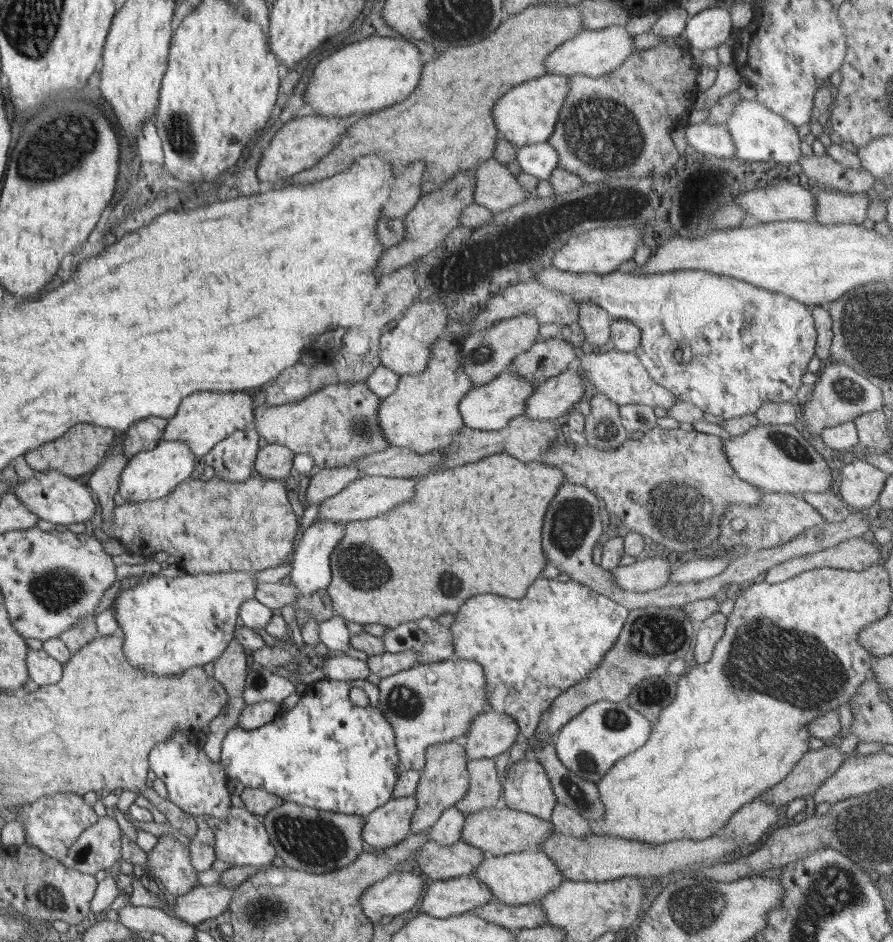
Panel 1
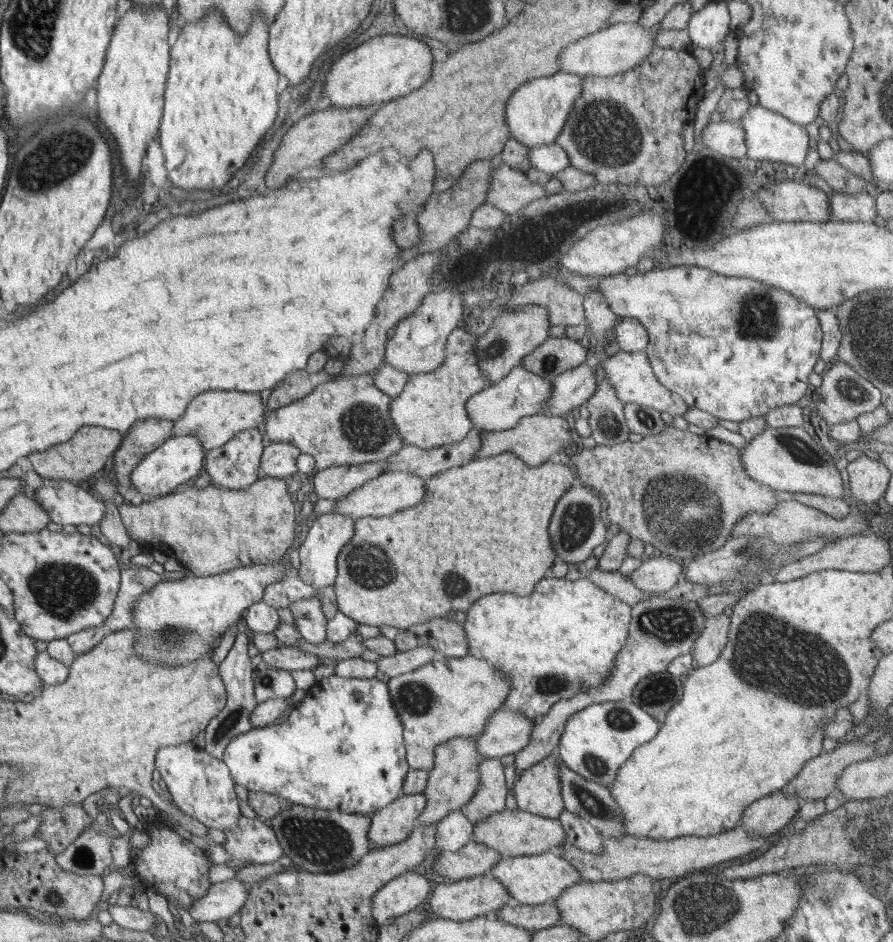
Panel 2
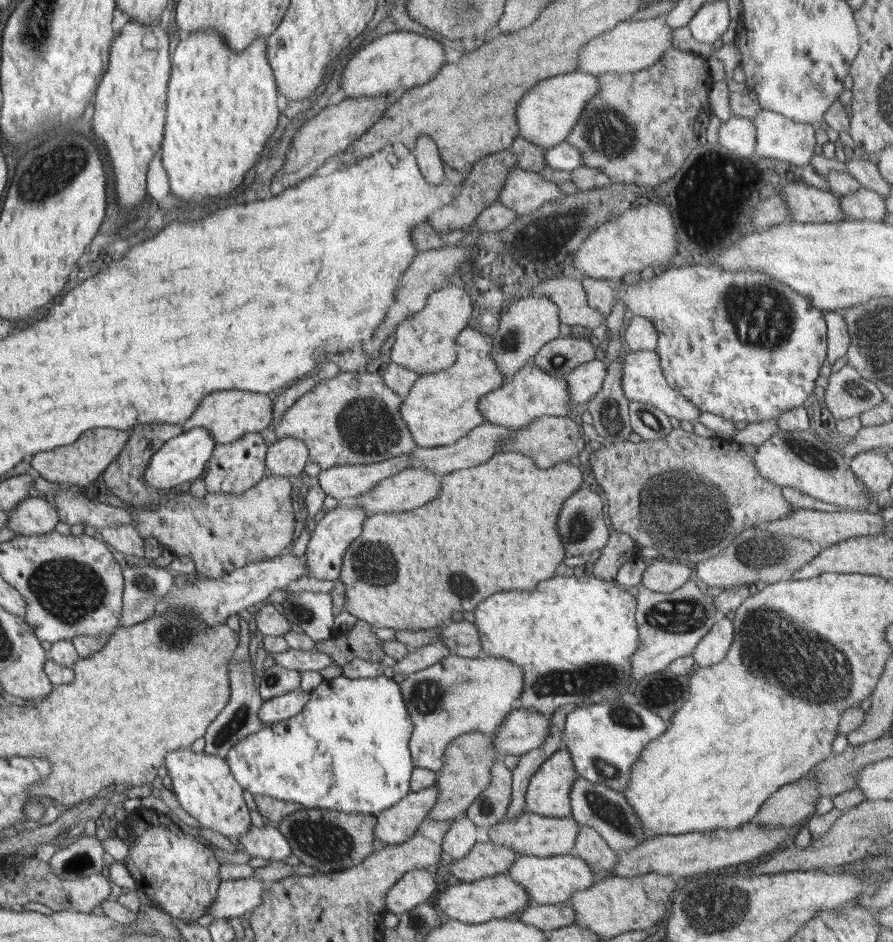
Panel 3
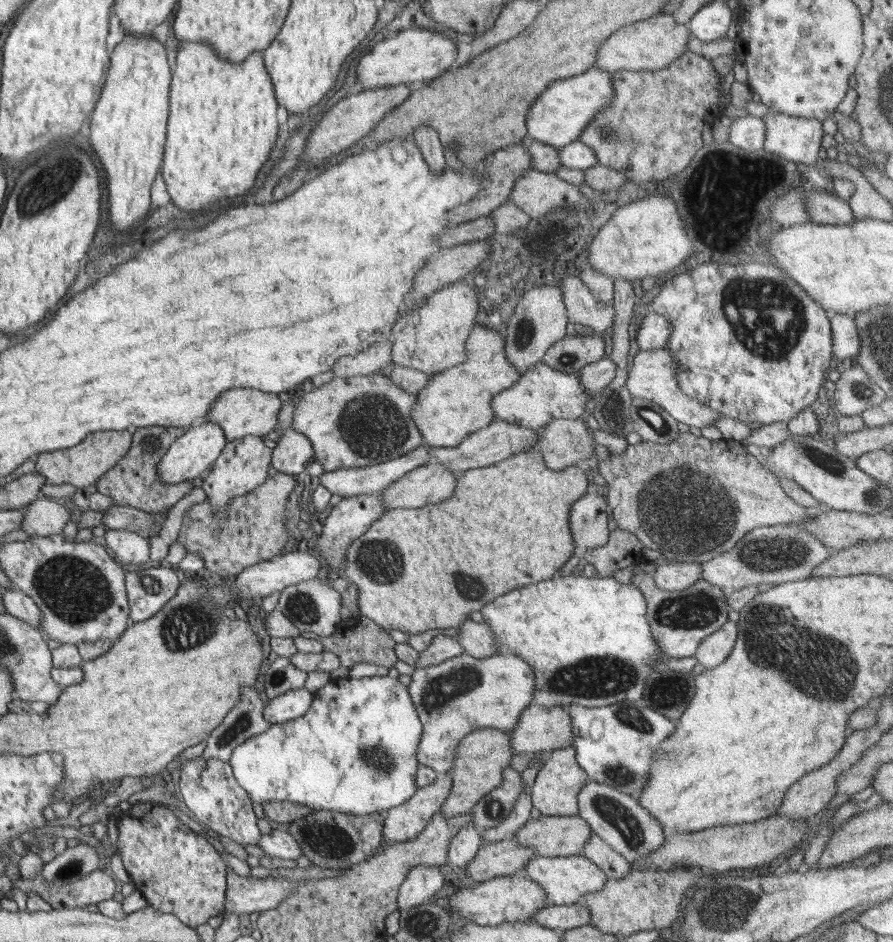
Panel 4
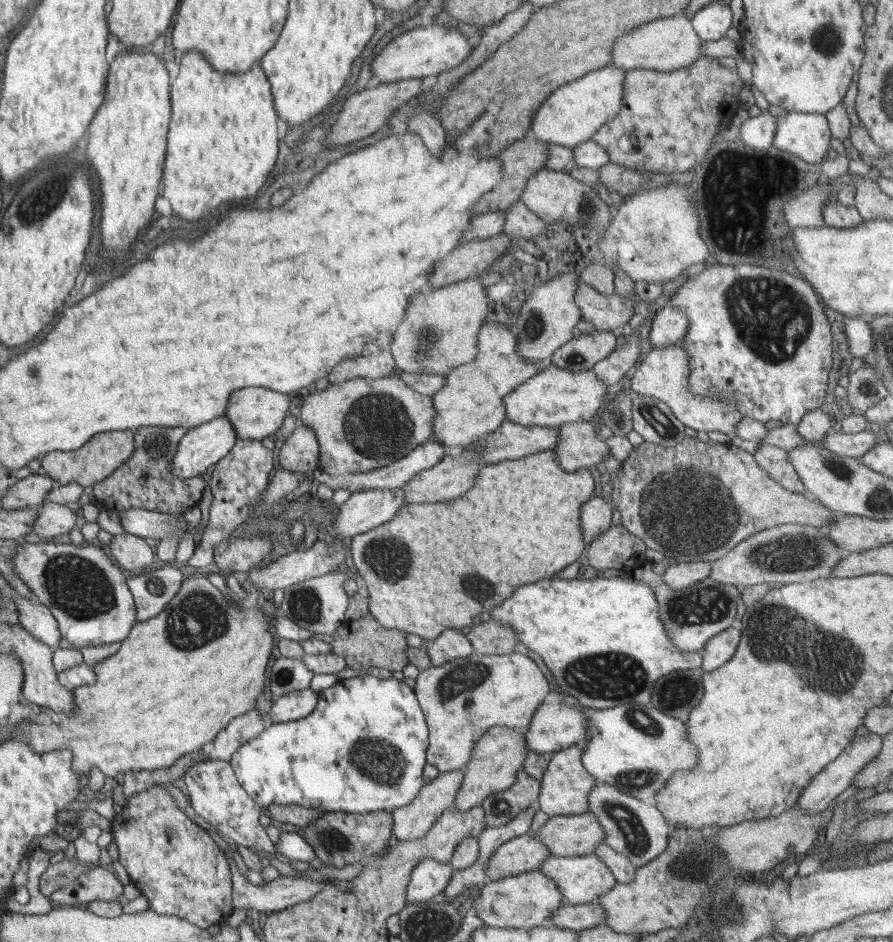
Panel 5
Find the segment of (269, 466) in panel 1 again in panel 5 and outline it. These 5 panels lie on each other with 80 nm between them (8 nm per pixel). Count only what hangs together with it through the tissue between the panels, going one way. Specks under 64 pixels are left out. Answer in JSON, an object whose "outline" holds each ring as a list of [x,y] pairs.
{"outline":[[[297,427],[280,448],[280,466],[295,473],[315,471],[319,466],[319,442],[315,430]]]}

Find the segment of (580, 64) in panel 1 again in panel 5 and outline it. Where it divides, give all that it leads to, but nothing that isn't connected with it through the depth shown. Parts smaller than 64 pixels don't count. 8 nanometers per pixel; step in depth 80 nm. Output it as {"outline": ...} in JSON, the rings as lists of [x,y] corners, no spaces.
{"outline":[[[676,14],[642,23],[617,38],[610,65],[627,71],[634,69],[673,71],[694,64],[703,55],[703,40],[696,34],[691,19],[684,14]]]}

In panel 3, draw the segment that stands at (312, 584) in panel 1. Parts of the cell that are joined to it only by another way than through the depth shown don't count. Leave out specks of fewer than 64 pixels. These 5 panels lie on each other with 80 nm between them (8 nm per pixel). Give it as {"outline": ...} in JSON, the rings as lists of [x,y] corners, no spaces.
{"outline":[[[356,503],[350,506],[338,505],[318,522],[311,531],[311,537],[305,550],[304,558],[308,563],[308,577],[323,581],[334,581],[341,577],[342,559],[350,545],[363,532],[363,524],[370,514]]]}

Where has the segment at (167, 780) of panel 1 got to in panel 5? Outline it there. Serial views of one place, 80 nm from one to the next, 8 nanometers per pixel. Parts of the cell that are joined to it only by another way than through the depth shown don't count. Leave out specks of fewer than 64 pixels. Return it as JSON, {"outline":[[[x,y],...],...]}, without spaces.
{"outline":[[[208,760],[192,765],[186,772],[181,786],[190,796],[192,808],[200,818],[212,824],[216,830],[238,845],[259,850],[266,854],[276,853],[274,844],[260,823],[261,807],[241,785],[229,761]]]}

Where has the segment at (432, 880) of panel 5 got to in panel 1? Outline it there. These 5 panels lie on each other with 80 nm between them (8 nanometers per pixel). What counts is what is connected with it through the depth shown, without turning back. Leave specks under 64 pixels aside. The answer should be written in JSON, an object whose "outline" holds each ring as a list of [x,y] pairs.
{"outline":[[[401,869],[389,874],[386,878],[375,882],[370,888],[365,890],[361,896],[361,905],[366,916],[374,919],[374,922],[380,921],[383,916],[398,916],[402,913],[408,913],[414,909],[414,904],[422,898],[424,892],[424,880],[420,876],[414,876],[408,869]]]}

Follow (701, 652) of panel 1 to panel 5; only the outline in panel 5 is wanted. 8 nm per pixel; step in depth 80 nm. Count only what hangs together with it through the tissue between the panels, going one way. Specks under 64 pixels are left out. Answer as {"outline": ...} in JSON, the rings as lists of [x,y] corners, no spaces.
{"outline":[[[736,625],[716,634],[710,641],[706,642],[701,651],[703,654],[701,669],[704,672],[712,672],[726,664],[734,656],[740,643],[740,636],[740,629]]]}

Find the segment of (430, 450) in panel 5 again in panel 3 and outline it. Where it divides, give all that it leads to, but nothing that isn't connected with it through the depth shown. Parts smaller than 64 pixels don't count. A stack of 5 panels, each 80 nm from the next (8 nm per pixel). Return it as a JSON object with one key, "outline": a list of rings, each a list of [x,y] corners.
{"outline":[[[406,454],[382,462],[362,465],[335,465],[317,476],[328,496],[336,499],[360,496],[372,490],[385,478],[408,468],[411,456]]]}

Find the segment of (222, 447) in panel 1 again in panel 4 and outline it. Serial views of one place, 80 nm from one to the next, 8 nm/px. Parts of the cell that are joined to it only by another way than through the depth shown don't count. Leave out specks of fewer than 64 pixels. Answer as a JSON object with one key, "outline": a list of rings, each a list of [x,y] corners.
{"outline":[[[250,434],[248,437],[228,441],[221,456],[213,462],[212,471],[201,481],[206,497],[217,507],[217,518],[227,518],[227,508],[233,498],[244,496],[266,482],[271,458],[272,449],[264,445],[263,437]]]}

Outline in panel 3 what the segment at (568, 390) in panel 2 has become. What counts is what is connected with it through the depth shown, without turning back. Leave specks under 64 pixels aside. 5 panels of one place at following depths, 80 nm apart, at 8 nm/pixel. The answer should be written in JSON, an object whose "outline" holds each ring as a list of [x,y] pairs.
{"outline":[[[594,360],[581,364],[572,372],[565,374],[571,406],[589,402],[598,394],[607,375],[607,365],[606,360]]]}

